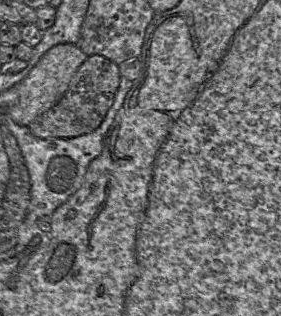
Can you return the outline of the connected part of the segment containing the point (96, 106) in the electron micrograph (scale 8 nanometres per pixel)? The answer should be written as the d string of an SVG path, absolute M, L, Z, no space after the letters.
M102 55L88 56L74 74L62 98L28 126L31 134L43 139L74 138L94 131L112 105L120 76L119 67L113 61Z

